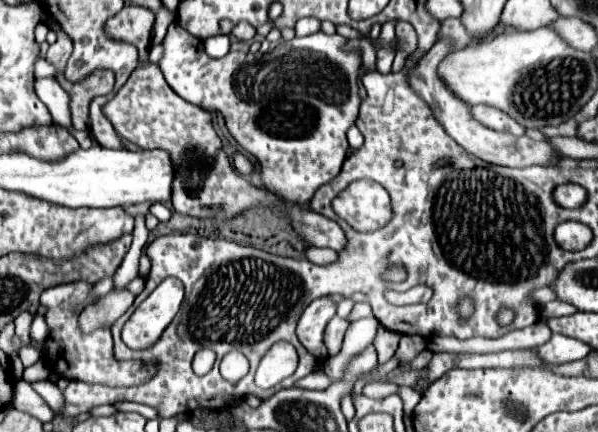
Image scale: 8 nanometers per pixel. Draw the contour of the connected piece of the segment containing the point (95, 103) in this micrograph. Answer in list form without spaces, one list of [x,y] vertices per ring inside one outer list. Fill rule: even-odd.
[[[97,96],[97,98],[91,100],[91,104],[89,104],[89,120],[91,120],[89,130],[91,130],[93,138],[97,142],[101,142],[101,146],[105,146],[105,148],[125,148],[125,142],[115,134],[111,122],[101,112],[101,106],[109,98],[111,96]]]

